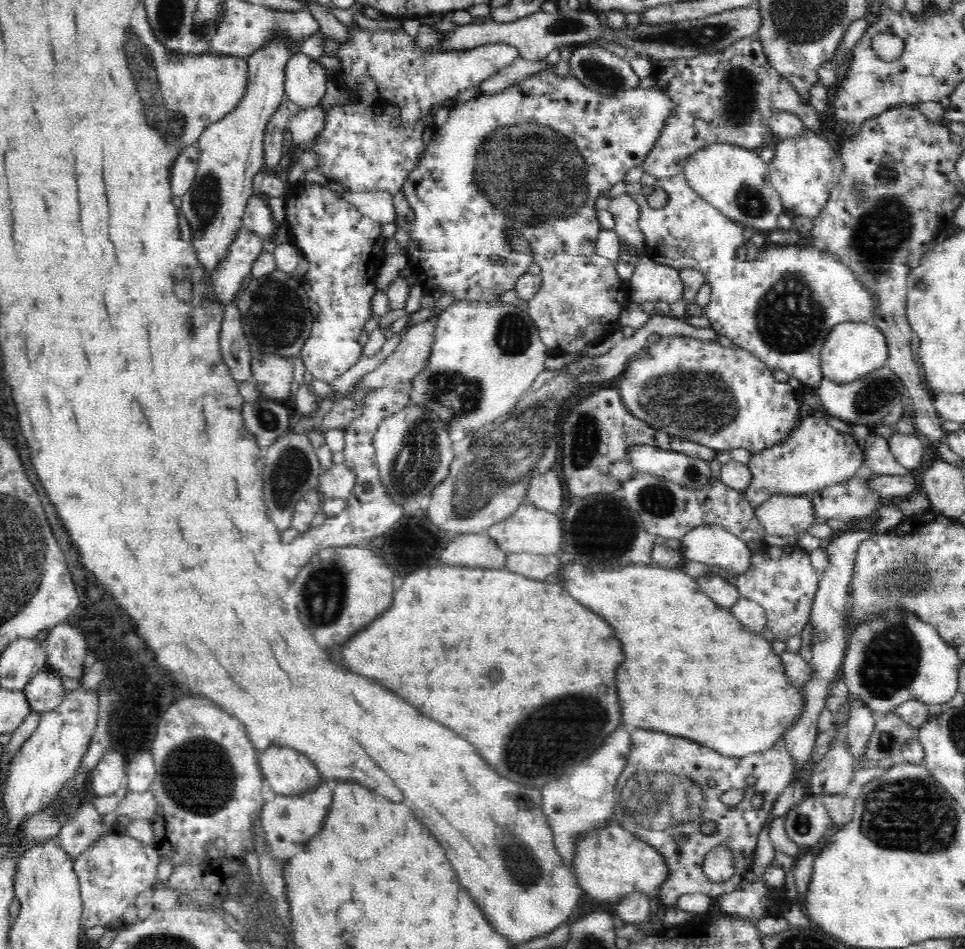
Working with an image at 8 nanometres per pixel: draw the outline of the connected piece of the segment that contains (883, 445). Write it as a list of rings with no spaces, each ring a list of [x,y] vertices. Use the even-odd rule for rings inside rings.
[[[873,432],[865,441],[869,456],[865,458],[864,465],[872,472],[882,476],[911,476],[913,472],[899,468],[889,450],[888,439]]]

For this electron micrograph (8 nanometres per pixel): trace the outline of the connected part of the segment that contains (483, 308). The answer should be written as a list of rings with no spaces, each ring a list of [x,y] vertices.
[[[455,298],[446,310],[438,314],[434,334],[428,364],[411,380],[409,390],[412,391],[411,399],[414,403],[438,413],[440,419],[448,425],[448,434],[453,442],[509,413],[520,396],[528,392],[535,378],[546,368],[545,360],[551,354],[528,311],[516,304],[501,301],[500,298],[492,301]]]

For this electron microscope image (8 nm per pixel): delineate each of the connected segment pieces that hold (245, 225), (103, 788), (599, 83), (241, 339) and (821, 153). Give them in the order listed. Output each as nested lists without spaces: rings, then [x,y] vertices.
[[[254,193],[246,203],[241,222],[242,231],[255,233],[265,238],[276,231],[276,223],[271,215],[270,206]]]
[[[106,752],[89,773],[90,786],[99,798],[108,798],[126,779],[124,756],[120,752]]]
[[[575,45],[573,51],[569,60],[571,75],[598,94],[614,96],[640,84],[641,79],[624,58],[602,46]]]
[[[250,274],[246,275],[233,294],[235,297],[231,301],[221,303],[224,312],[222,312],[222,320],[220,320],[219,347],[228,374],[238,385],[244,380],[252,379],[251,344],[243,331],[241,311],[238,307],[238,296],[242,296],[242,290],[251,278]]]
[[[806,132],[790,139],[781,140],[774,147],[774,156],[767,164],[768,178],[779,194],[785,213],[813,219],[826,204],[830,191],[836,187],[844,173],[830,141],[822,134]]]

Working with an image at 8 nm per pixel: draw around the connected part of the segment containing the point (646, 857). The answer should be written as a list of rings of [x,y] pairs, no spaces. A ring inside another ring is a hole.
[[[613,819],[603,831],[588,832],[576,846],[574,874],[583,892],[598,902],[617,902],[634,892],[647,894],[652,901],[668,878],[667,860],[648,843],[624,830]]]

